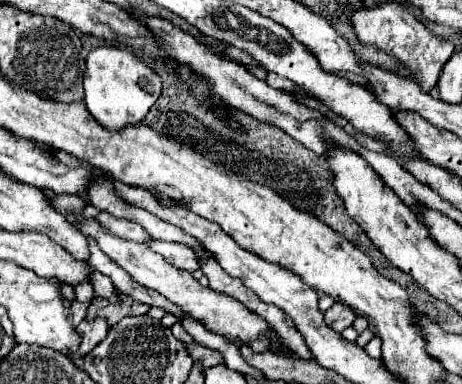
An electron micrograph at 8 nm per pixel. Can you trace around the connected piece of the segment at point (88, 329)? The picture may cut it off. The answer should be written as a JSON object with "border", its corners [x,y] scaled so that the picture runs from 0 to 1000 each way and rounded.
{"border":[[[180,833],[171,849],[167,849],[167,865],[171,865],[171,875],[180,880],[180,891],[175,891],[175,906],[171,906],[171,917],[162,922],[162,927],[154,927],[158,932],[158,943],[171,943],[184,922],[193,922],[227,875],[232,875],[232,865],[236,865],[236,844],[232,844],[232,833]]]}

